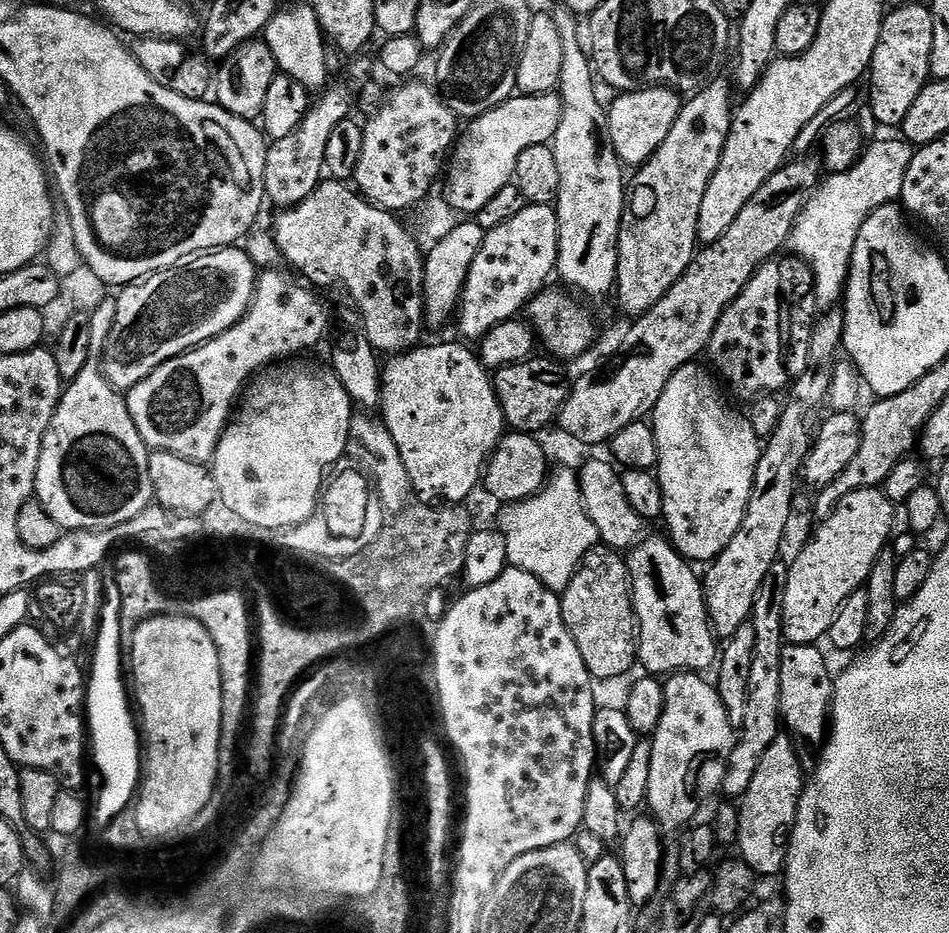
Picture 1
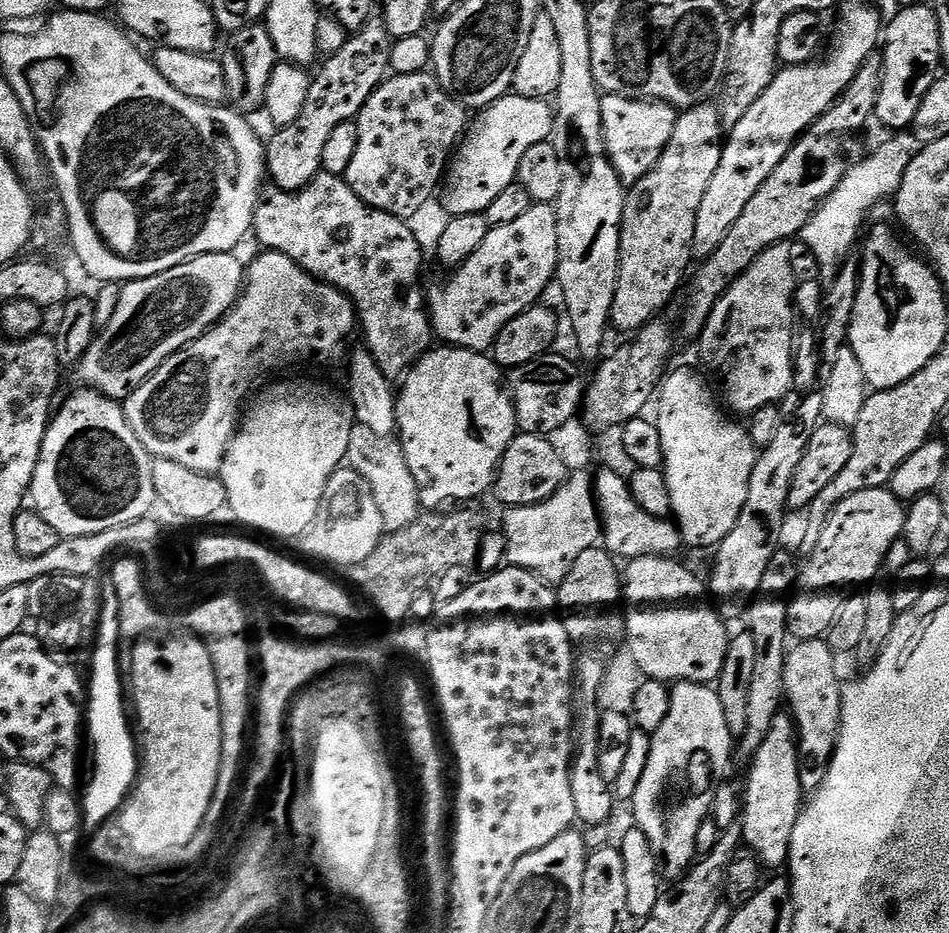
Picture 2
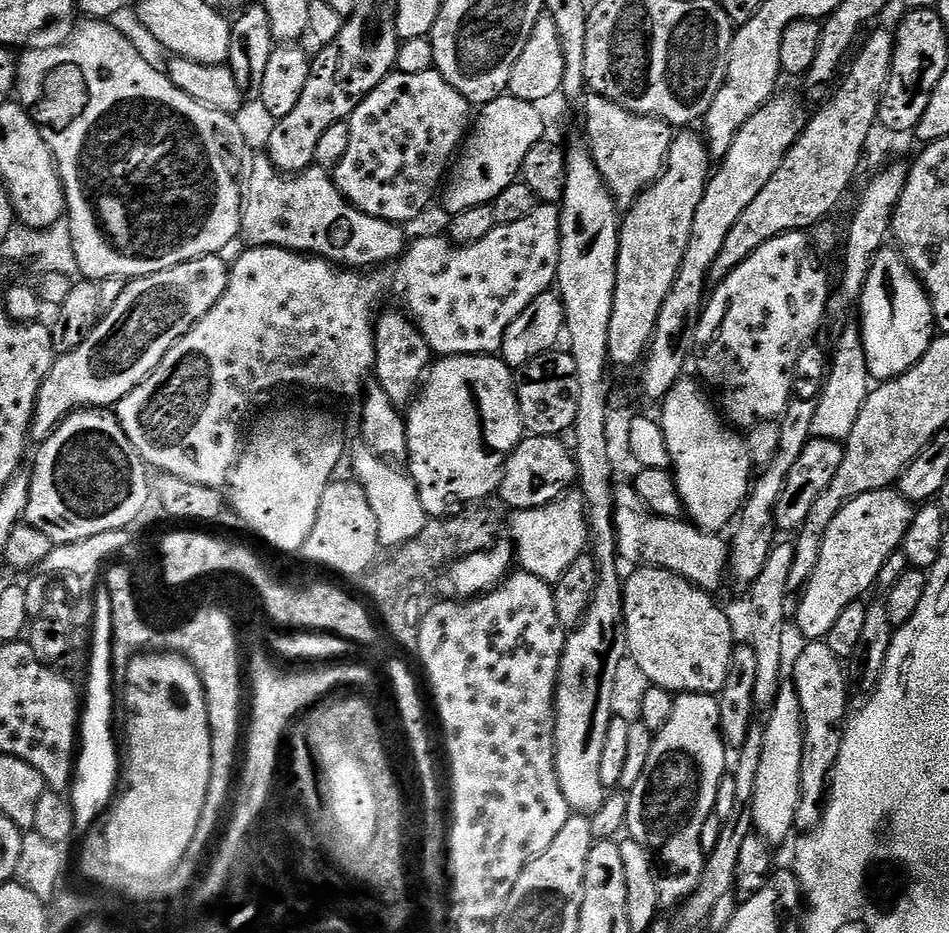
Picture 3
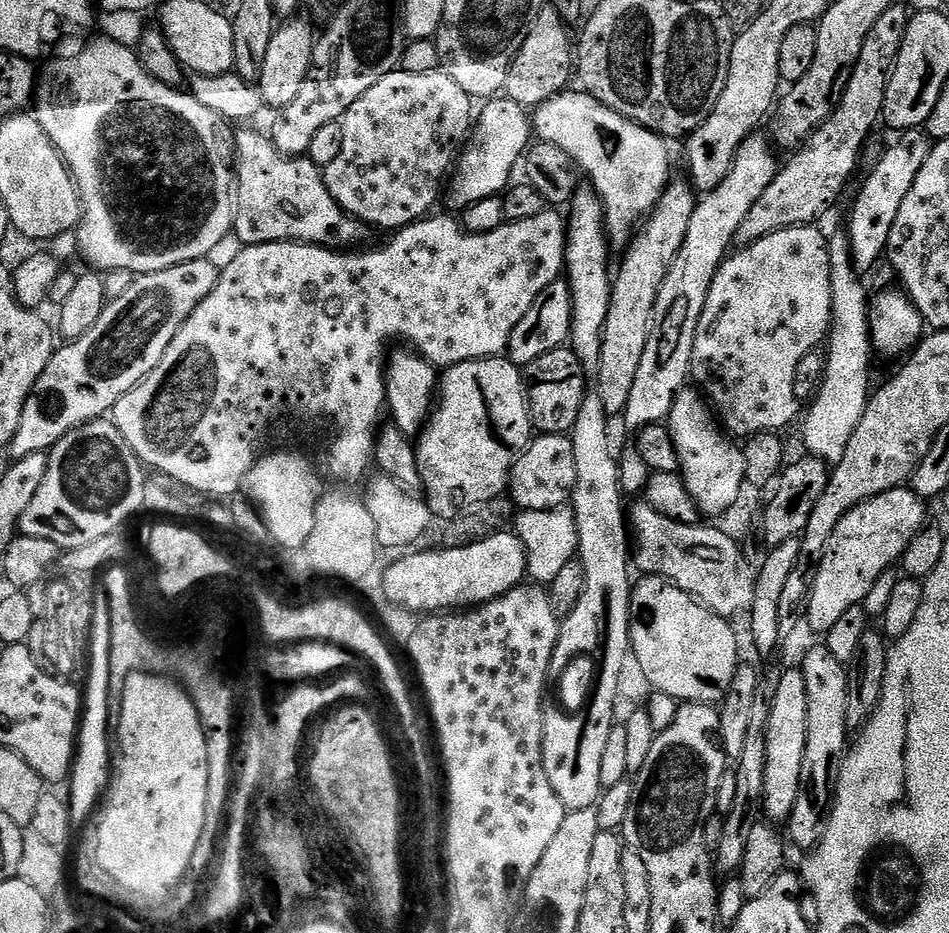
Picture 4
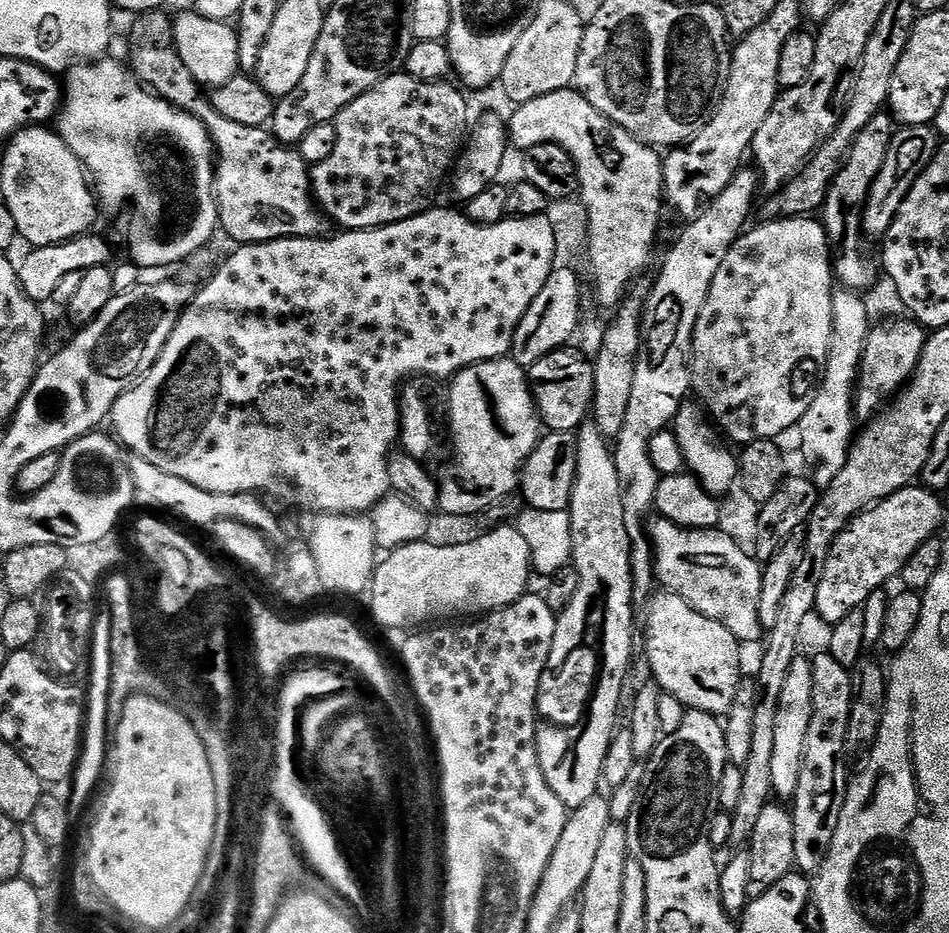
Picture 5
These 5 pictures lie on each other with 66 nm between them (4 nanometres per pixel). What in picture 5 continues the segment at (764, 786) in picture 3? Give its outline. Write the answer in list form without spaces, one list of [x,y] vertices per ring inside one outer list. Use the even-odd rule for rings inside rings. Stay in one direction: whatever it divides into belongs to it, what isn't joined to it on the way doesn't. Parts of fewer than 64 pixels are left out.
[[[797,654],[790,662],[790,671],[782,682],[782,696],[774,714],[774,754],[770,757],[770,778],[773,793],[780,798],[790,798],[798,784],[798,770],[802,768],[802,754],[806,746],[806,729],[810,726],[812,713],[812,661],[807,655]]]

